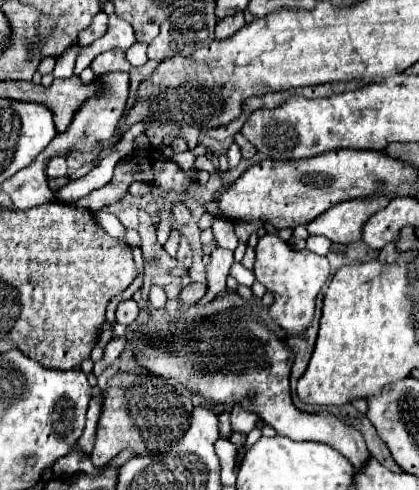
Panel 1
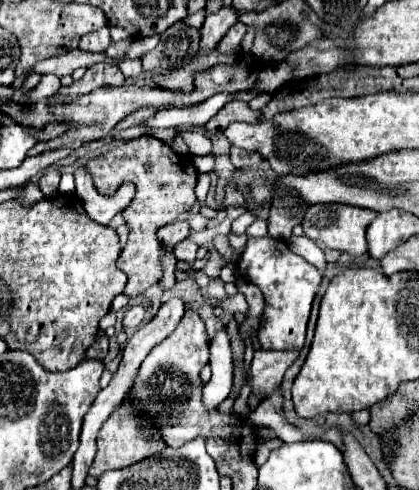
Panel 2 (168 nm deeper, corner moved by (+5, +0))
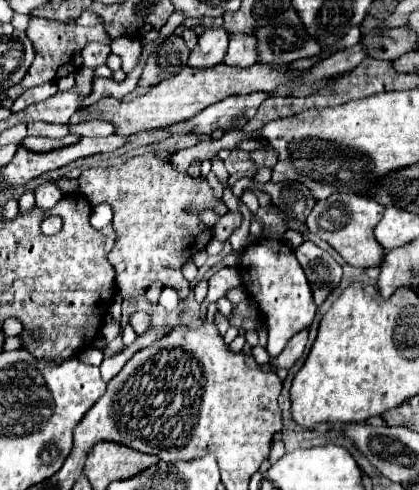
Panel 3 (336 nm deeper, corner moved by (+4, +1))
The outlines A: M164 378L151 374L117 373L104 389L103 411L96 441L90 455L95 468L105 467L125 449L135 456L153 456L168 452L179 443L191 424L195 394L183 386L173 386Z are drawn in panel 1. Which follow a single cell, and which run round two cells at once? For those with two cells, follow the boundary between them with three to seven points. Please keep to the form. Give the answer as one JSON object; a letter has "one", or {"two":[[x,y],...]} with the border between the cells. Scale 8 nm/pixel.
{"A":"one"}

